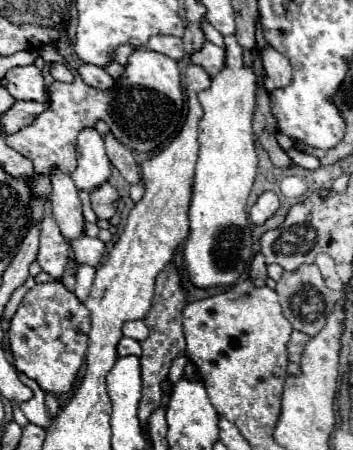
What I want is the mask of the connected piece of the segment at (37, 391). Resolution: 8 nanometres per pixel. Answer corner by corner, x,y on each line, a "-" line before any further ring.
20,373
20,379
24,379
26,385
34,389
34,397
32,397
30,401
18,403
18,407
22,409
22,413
26,415
26,419
28,419
30,423
36,423
36,425
48,429
48,427
50,427
50,417
48,417
48,413
46,413
46,405
44,405
44,391
38,387
36,381
28,379
24,373

